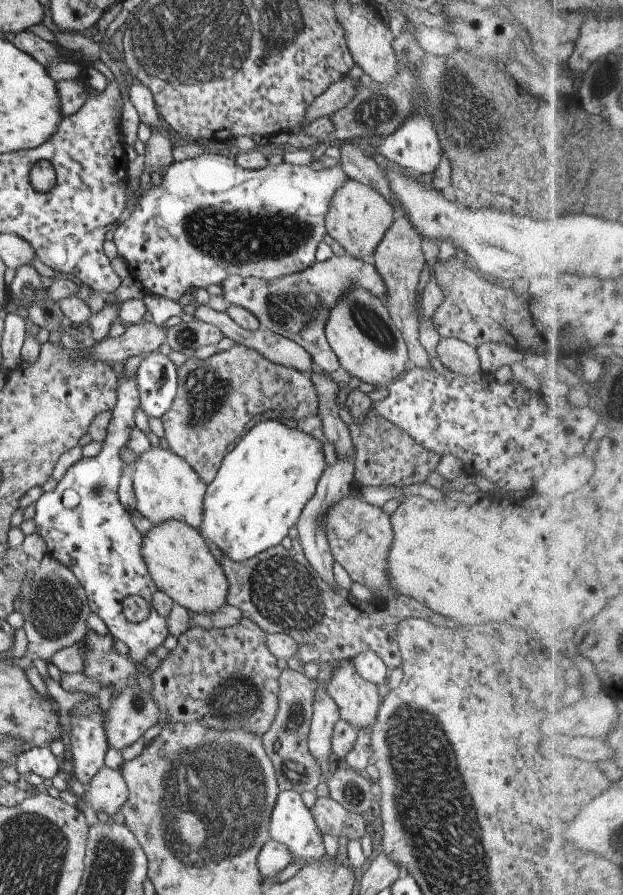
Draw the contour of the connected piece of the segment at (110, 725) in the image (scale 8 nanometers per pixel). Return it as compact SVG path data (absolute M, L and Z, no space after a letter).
M136 686L123 688L110 700L104 737L108 748L121 752L157 723L158 707L150 694Z

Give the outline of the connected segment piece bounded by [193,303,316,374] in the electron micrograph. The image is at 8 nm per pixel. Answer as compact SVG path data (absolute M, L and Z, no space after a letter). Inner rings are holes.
M194 303L194 312L193 316L195 319L211 324L218 328L221 332L223 339L233 340L235 345L242 345L246 348L251 348L256 352L259 352L263 358L267 358L273 364L281 364L281 366L287 366L287 368L293 368L293 370L299 370L299 372L307 373L309 370L316 370L309 358L309 354L302 350L295 342L288 340L286 337L278 336L269 330L263 329L262 327L257 328L256 330L243 330L241 326L237 326L229 316L225 313L215 312L211 308L208 308L205 305L200 305Z

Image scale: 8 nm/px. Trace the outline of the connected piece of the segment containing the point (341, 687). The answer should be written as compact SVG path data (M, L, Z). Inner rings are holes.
M349 659L337 661L325 687L325 692L337 706L339 719L345 720L357 732L375 724L380 704L377 687L357 676Z

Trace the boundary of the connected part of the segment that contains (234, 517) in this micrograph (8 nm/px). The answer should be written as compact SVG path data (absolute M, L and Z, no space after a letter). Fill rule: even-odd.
M277 421L258 422L221 458L215 477L205 485L201 524L197 524L195 530L205 542L213 543L231 562L245 562L259 552L280 545L282 538L297 518L300 518L301 510L313 496L315 484L325 466L321 443L308 435L308 432L285 428L285 425L277 424Z

